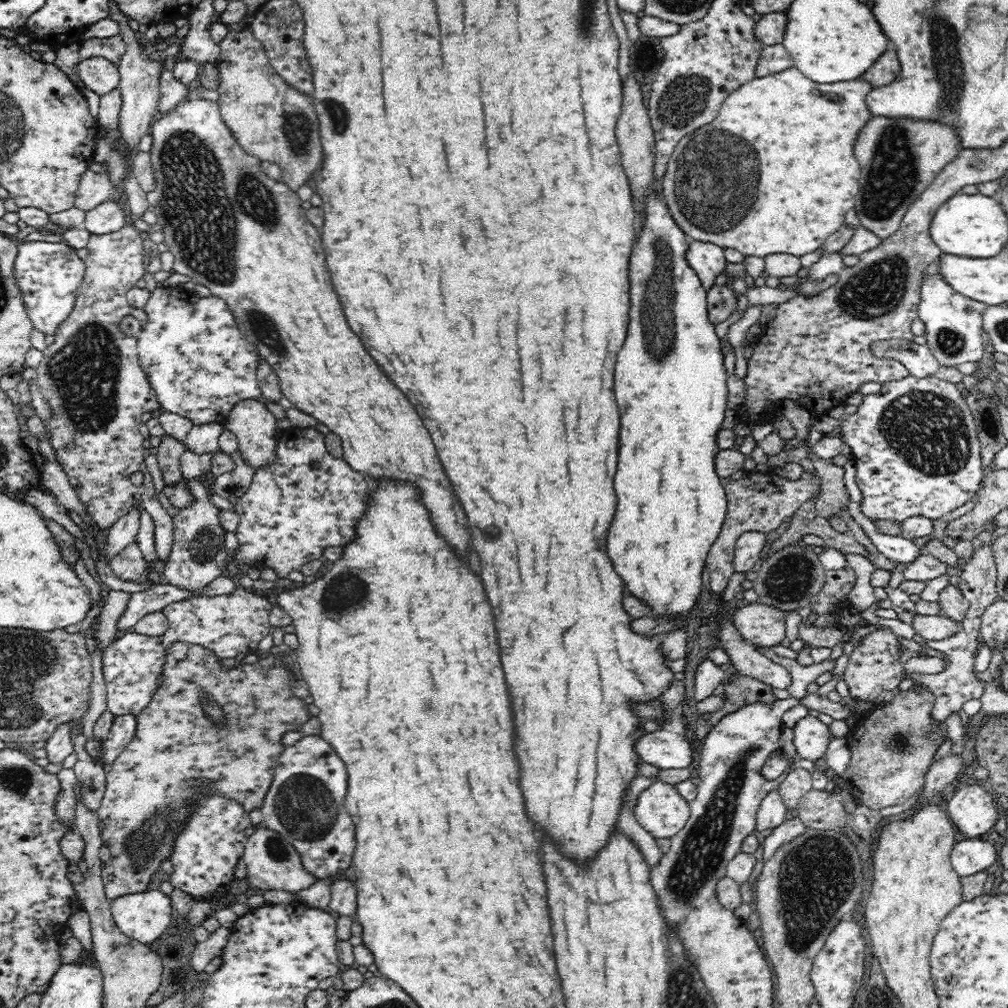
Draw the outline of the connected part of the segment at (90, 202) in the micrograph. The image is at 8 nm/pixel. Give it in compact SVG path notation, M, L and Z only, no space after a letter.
M106 169L104 172L88 170L81 179L74 205L84 211L89 211L101 202L110 201L116 190L114 183L110 172Z

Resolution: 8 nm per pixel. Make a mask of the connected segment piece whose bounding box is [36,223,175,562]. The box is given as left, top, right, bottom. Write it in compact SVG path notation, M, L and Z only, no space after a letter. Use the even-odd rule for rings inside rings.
M131 223L124 226L120 230L117 230L113 233L108 234L91 234L88 240L86 248L88 249L88 254L85 260L85 275L82 279L82 282L77 290L77 299L74 305L74 310L72 310L72 314L70 317L64 322L61 322L58 325L58 328L55 330L54 342L48 345L43 350L43 357L41 363L37 366L37 378L36 383L41 390L42 396L46 399L48 406L51 408L51 418L46 425L48 427L48 432L51 438L52 447L54 447L54 451L56 451L56 459L58 459L58 463L64 469L64 473L68 475L68 480L74 489L76 489L76 493L78 493L78 497L80 497L80 501L86 505L86 509L88 509L88 513L90 513L91 518L93 519L93 523L100 527L102 530L109 530L114 523L118 522L122 516L124 516L127 511L132 508L134 504L134 494L140 493L143 498L143 508L148 511L148 514L151 514L154 523L156 524L156 536L155 536L155 544L156 544L156 553L157 557L165 561L170 557L172 553L174 544L175 544L175 535L174 535L174 526L173 526L173 518L168 515L168 512L160 505L158 501L157 495L154 494L154 483L152 482L152 476L150 472L144 466L145 455L144 452L146 449L142 445L144 442L144 438L140 435L138 428L140 428L140 418L142 418L142 414L144 412L153 412L161 408L160 403L158 402L156 391L150 387L150 381L148 381L148 375L144 373L144 369L142 369L142 365L140 365L140 357L137 349L137 340L128 336L121 328L120 324L122 320L127 317L136 318L139 320L141 324L145 324L148 316L142 309L133 307L127 301L127 292L131 288L136 287L136 282L144 276L146 272L146 265L142 263L142 259L144 258L146 252L144 251L144 246L142 245L142 237L140 237L140 231L136 229ZM133 472L140 472L144 475L144 481L141 485L134 485L130 481L130 475Z

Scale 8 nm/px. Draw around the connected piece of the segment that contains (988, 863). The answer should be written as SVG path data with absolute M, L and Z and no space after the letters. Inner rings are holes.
M964 839L952 848L950 860L954 870L961 877L970 876L995 866L998 852L989 839Z

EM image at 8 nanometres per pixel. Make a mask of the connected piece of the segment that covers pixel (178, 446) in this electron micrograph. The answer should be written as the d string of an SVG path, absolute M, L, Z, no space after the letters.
M164 434L157 450L157 462L163 475L164 486L175 485L180 481L187 482L180 468L180 457L187 450L187 446L182 441Z

